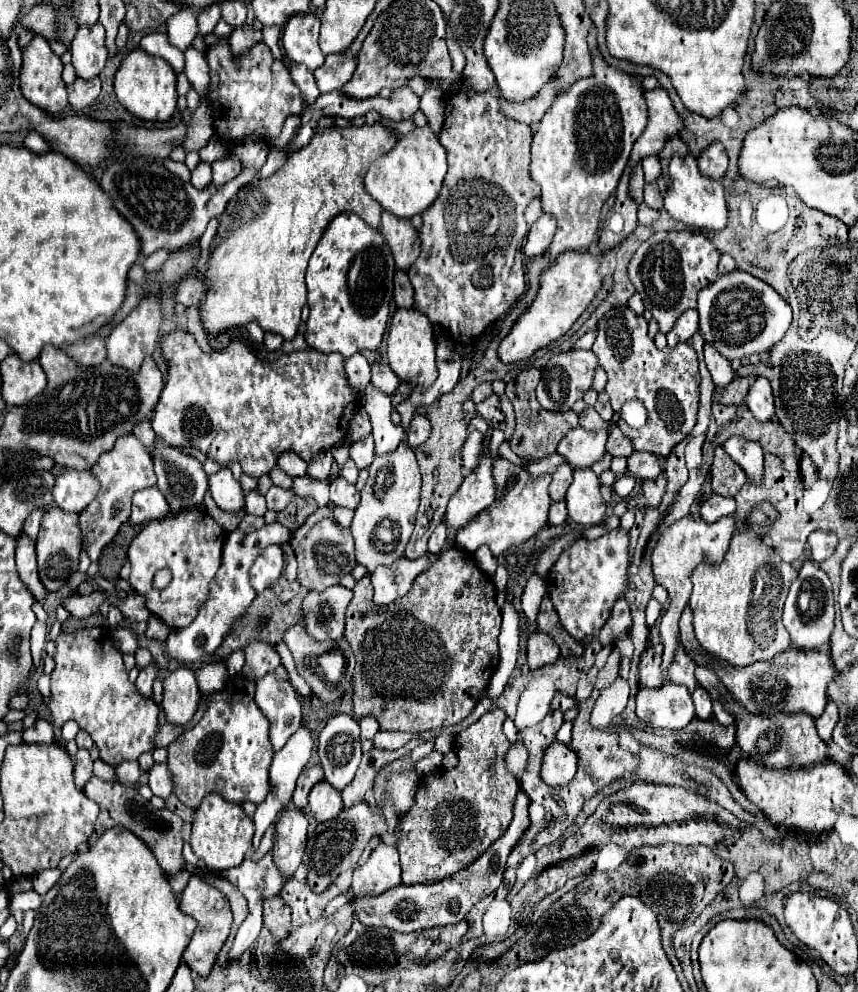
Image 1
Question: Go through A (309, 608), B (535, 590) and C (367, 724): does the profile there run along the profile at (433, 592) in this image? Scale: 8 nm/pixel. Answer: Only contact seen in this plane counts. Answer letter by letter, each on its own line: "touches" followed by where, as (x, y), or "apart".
A: touches (344, 614)
B: apart
C: touches (374, 717)

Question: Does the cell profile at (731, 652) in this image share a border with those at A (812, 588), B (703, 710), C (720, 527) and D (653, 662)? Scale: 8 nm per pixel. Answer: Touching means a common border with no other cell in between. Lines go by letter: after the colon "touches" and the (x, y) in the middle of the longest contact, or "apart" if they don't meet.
A: touches (783, 605)
B: apart
C: touches (709, 563)
D: apart

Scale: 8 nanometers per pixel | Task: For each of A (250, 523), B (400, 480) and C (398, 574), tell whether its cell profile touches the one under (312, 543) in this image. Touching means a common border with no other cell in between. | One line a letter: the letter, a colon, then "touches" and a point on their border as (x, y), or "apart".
A: apart
B: touches (354, 545)
C: apart

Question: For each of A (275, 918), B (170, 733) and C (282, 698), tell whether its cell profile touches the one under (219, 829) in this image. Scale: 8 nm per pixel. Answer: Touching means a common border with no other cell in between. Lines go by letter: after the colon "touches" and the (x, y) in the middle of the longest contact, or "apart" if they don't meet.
A: apart
B: apart
C: apart

